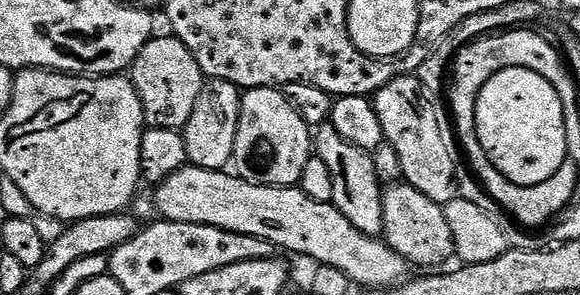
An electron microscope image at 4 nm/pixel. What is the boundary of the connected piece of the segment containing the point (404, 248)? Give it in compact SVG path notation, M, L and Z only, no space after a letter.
M391 185L383 192L382 238L408 265L416 263L419 269L442 268L442 263L455 255L453 233L449 233L443 207L406 185Z

